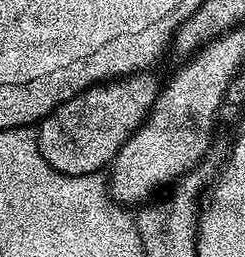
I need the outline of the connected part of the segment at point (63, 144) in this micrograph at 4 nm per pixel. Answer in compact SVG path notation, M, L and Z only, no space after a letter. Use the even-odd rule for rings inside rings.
M151 73L124 75L112 78L106 83L96 83L86 88L79 95L73 95L71 100L56 106L55 110L37 124L37 138L41 157L49 161L53 169L66 175L93 175L102 172L114 160L115 155L129 141L129 137L144 123L159 99L160 80L155 80Z

